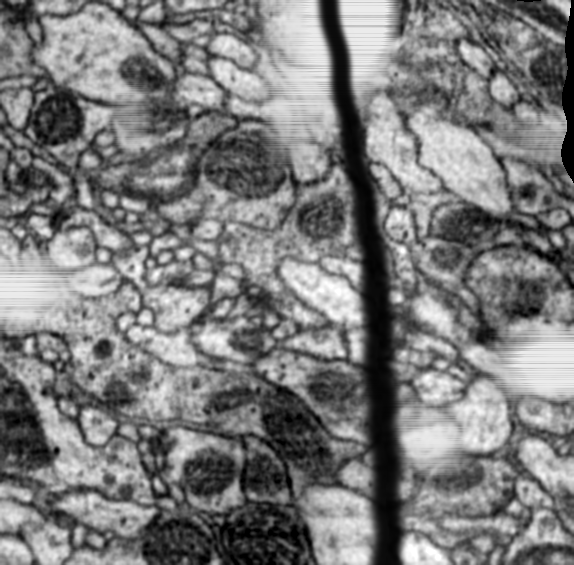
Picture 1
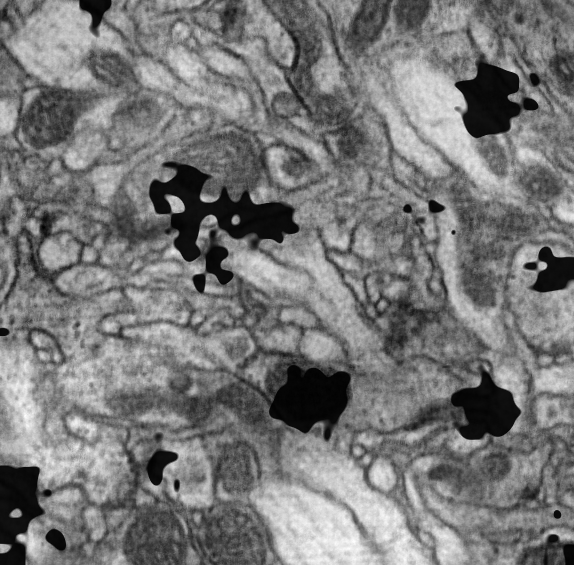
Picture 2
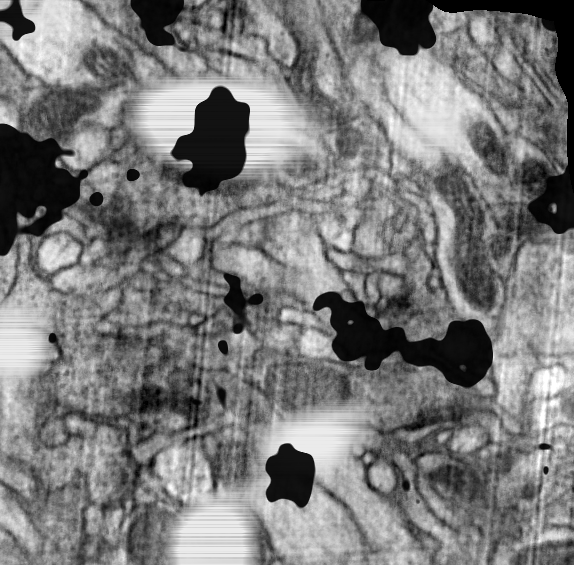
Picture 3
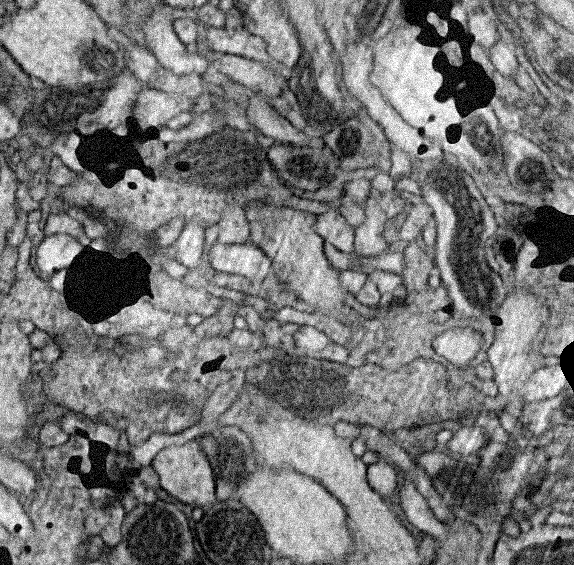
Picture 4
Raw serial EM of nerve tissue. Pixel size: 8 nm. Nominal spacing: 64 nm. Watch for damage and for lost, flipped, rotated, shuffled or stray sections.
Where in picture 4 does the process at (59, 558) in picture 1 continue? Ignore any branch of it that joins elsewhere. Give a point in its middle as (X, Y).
(0, 506)

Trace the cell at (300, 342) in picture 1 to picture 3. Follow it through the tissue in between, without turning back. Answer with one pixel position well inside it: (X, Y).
(276, 337)

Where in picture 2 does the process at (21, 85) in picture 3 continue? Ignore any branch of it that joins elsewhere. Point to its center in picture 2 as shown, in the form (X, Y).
(3, 79)

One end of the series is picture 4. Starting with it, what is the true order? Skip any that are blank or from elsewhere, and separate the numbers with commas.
4, 3, 2, 1

